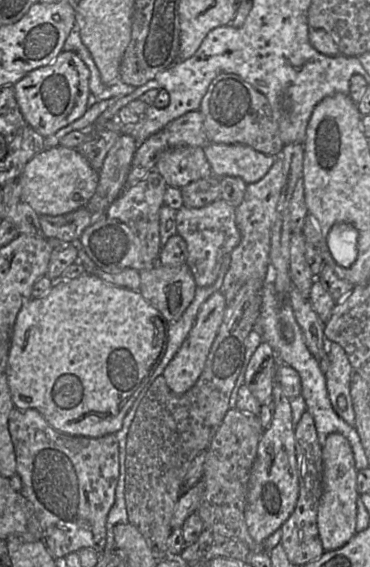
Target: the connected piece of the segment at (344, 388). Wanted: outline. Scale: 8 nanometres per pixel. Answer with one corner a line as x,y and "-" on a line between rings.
328,342
328,367
325,372
328,396
334,411
340,417
339,396
353,404
350,393
351,374
354,371
344,349
335,342

